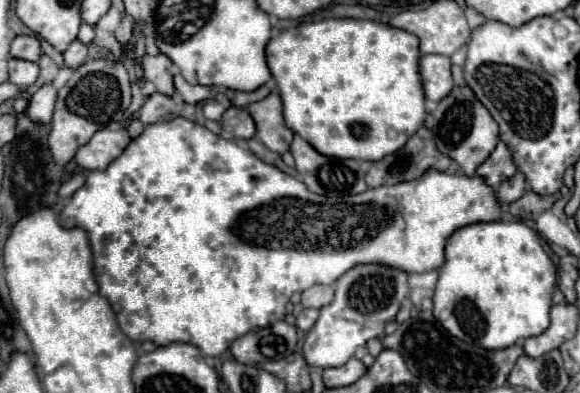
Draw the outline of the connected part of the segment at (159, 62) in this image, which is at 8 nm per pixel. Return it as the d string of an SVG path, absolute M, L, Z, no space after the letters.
M146 55L142 65L144 65L146 81L154 83L158 93L168 95L168 97L172 97L176 93L174 83L172 83L172 73L170 73L172 63L170 63L170 59L166 55L156 55L156 57Z

